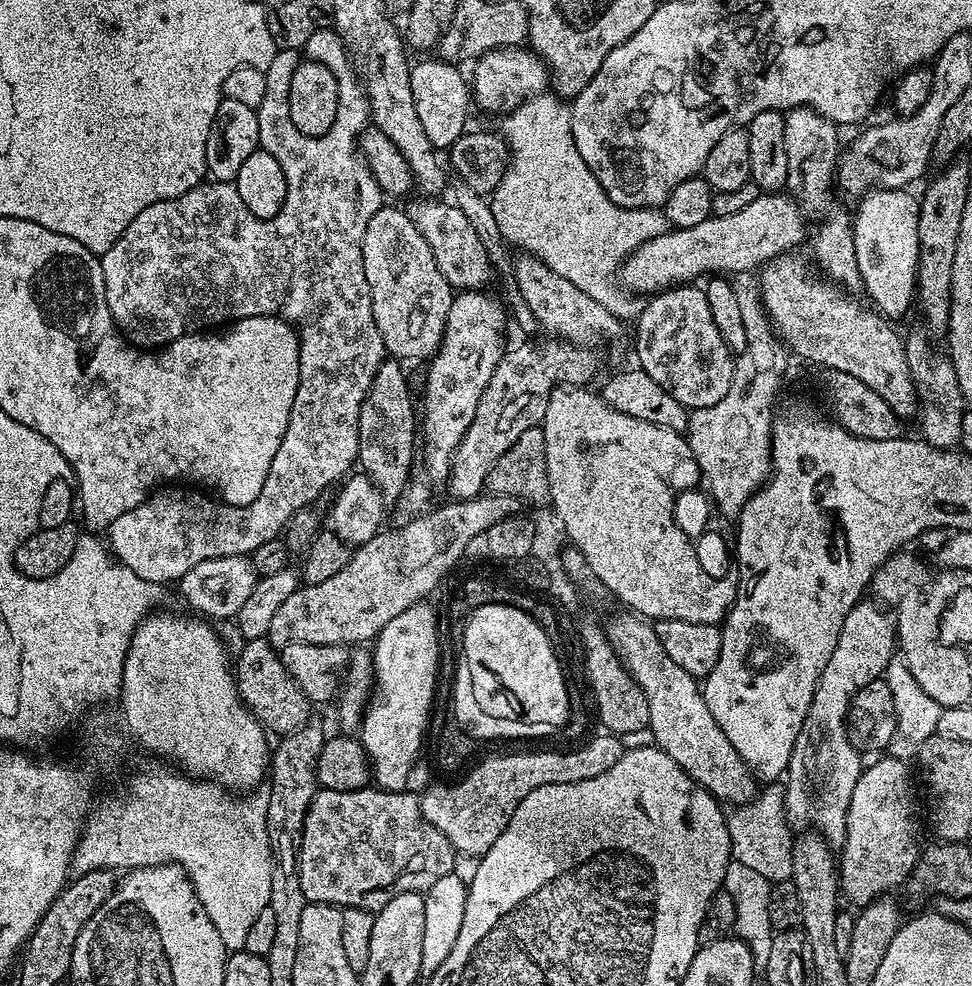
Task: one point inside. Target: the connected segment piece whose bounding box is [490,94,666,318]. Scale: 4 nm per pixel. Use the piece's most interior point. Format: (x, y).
(549, 204)

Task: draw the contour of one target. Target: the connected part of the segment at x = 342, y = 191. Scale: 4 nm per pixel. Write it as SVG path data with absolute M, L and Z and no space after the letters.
M324 31L315 32L300 48L286 48L277 51L276 57L270 61L266 69L266 98L262 98L262 106L258 109L259 147L265 152L274 154L274 158L280 160L282 170L286 174L286 202L279 214L269 220L258 218L250 214L250 210L246 210L242 198L238 198L238 190L231 183L205 182L199 184L197 188L191 188L186 194L169 200L159 200L146 206L146 210L142 210L142 214L138 214L138 218L134 218L134 222L126 226L122 238L118 238L118 242L114 242L114 246L100 256L102 274L106 282L106 302L110 306L110 314L125 340L137 349L156 350L161 346L173 344L175 340L183 336L196 334L201 330L208 330L228 321L245 320L251 316L279 316L281 320L299 326L300 393L294 398L294 406L290 410L290 422L286 426L282 446L278 446L278 454L274 454L274 462L270 462L270 474L266 478L266 486L262 486L262 494L258 494L258 498L254 498L254 502L246 506L234 506L225 504L213 498L207 491L197 490L192 486L164 486L153 492L137 508L122 514L122 518L115 520L106 530L106 540L110 545L111 555L119 563L134 570L138 578L146 578L155 584L171 585L171 580L172 583L180 581L182 574L186 574L190 566L198 566L198 562L206 562L210 558L222 558L223 556L248 556L254 550L258 550L258 546L276 540L279 532L281 535L287 529L289 520L299 508L309 507L332 483L335 485L337 481L347 477L353 471L360 454L358 414L362 410L362 402L370 390L370 384L374 382L374 374L378 374L378 366L386 359L382 334L378 334L378 326L374 322L370 282L366 282L366 270L362 266L362 238L366 234L366 226L370 226L370 218L378 214L386 197L380 191L370 166L358 151L358 137L370 124L368 98L364 95L358 73L340 37L336 35L335 31Z

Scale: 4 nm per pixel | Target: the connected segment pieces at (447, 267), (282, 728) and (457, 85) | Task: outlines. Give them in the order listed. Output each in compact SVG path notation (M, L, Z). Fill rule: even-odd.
M440 198L409 199L406 211L410 222L418 226L418 234L426 238L426 246L430 246L430 254L434 254L434 262L438 262L438 270L442 270L442 278L454 290L484 290L493 282L494 273L486 249L482 246L482 239L470 224L462 210L455 203L443 204Z
M267 638L244 640L241 645L240 653L234 656L234 675L244 707L273 737L283 738L292 732L299 732L310 719L310 701L282 666L278 649Z
M439 58L411 65L410 90L414 94L414 106L418 110L419 120L426 130L426 138L430 138L430 142L438 150L451 148L454 141L464 135L469 127L470 84L465 73L463 76L456 68L459 67L455 63Z

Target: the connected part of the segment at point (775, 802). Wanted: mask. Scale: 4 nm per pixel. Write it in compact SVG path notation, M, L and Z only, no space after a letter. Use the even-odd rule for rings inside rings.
M781 781L769 783L767 788L749 804L737 805L726 816L730 834L732 860L744 864L762 875L771 884L789 880L793 872L793 839L785 810L785 788Z

